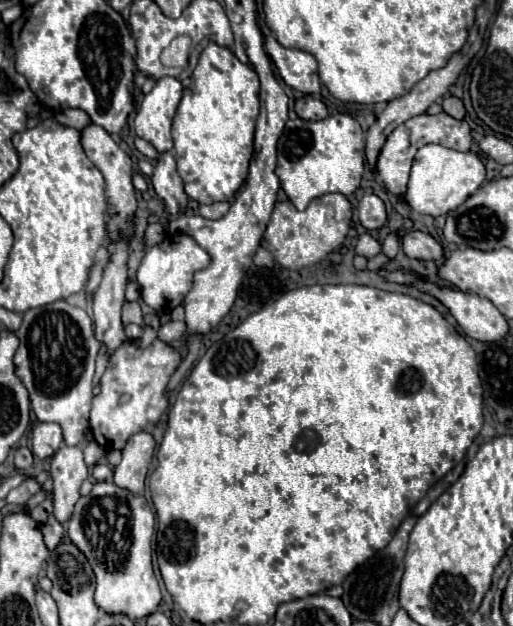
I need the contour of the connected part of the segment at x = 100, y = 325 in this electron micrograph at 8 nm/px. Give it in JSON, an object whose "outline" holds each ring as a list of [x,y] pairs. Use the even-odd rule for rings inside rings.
{"outline":[[[112,242],[108,244],[110,264],[104,268],[104,278],[100,288],[94,294],[94,334],[100,344],[108,348],[108,356],[116,352],[128,338],[122,326],[122,308],[124,308],[124,290],[126,290],[126,262],[128,262],[128,242]]]}

